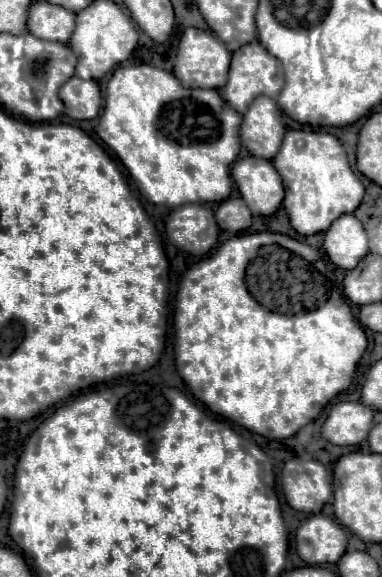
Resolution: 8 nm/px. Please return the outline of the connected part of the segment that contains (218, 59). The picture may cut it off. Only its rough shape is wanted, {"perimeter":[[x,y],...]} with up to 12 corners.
{"perimeter":[[186,28],[174,76],[184,88],[222,88],[230,52]]}

